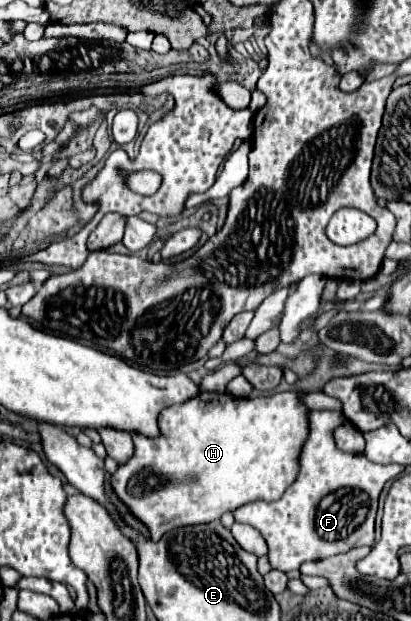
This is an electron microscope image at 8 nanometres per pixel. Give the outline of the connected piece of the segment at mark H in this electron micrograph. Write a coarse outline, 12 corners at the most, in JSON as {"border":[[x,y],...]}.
{"border":[[295,391],[199,393],[111,489],[149,529],[217,521],[295,481]]}

